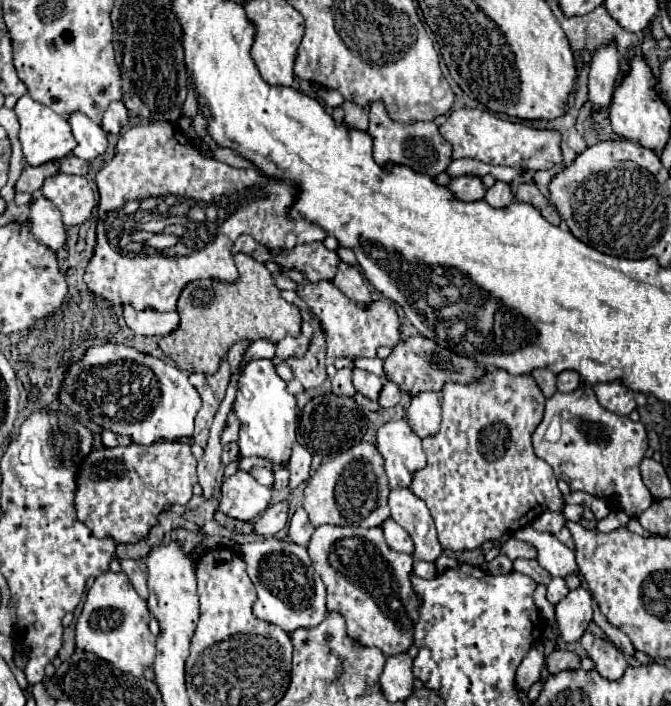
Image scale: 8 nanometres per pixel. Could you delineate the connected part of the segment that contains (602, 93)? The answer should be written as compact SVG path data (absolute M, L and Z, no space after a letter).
M611 43L611 45L599 49L591 61L589 105L591 105L593 113L599 113L601 109L609 107L609 99L613 97L615 77L619 73L619 57L621 57L621 53Z

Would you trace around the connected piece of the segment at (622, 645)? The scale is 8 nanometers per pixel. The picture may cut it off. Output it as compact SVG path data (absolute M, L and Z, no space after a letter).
M593 597L593 621L595 621L603 631L605 631L605 635L613 641L613 645L615 645L615 647L619 647L623 653L633 655L633 645L631 645L629 637L605 619L605 615L599 611L599 603L595 601L595 597Z

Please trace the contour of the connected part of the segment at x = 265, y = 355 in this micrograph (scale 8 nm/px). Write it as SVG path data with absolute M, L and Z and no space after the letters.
M259 339L259 341L253 341L251 347L247 349L247 357L251 359L273 359L275 357L275 343L267 341L267 339Z

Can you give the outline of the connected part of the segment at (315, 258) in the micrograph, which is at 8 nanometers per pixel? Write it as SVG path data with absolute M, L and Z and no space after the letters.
M319 241L293 247L293 251L275 251L273 261L279 263L283 269L295 269L303 273L303 277L309 281L331 281L339 265L339 255L337 251L329 251Z

